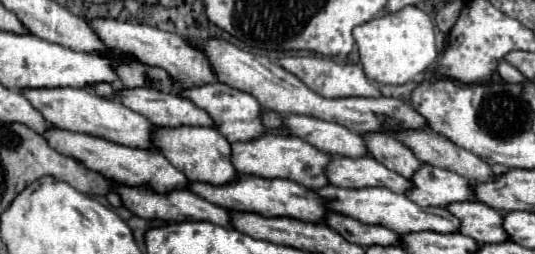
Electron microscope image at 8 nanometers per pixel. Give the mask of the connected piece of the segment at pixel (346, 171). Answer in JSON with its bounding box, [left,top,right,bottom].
[327,155,413,193]

